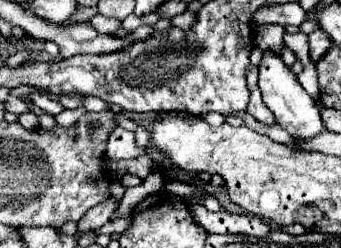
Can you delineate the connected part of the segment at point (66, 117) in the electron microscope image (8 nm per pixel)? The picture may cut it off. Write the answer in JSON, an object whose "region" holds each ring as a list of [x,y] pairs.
{"region":[[[77,108],[77,110],[63,110],[63,112],[59,112],[59,114],[55,116],[55,120],[57,120],[59,126],[69,128],[69,126],[73,126],[73,124],[79,120],[81,114],[85,114],[85,112],[79,112],[79,108]]]}

